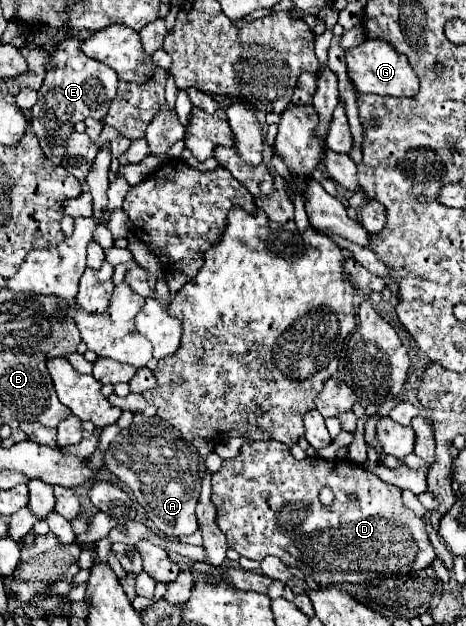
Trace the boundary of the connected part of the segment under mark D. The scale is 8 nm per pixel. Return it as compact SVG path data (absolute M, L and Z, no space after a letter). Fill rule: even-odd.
M251 441L251 443L245 443L241 447L241 453L233 459L225 459L221 469L217 473L213 473L213 495L211 495L211 501L215 503L217 507L217 525L219 529L225 533L227 537L227 543L229 547L233 547L241 557L249 557L249 559L255 559L255 561L263 561L267 555L275 555L279 557L287 567L297 567L301 569L305 575L311 575L315 579L315 583L323 585L323 587L329 587L329 585L341 585L341 583L365 583L369 579L375 579L375 577L391 577L391 575L403 575L403 573L411 573L411 571L419 571L419 569L425 569L431 565L433 557L435 557L435 551L427 539L427 531L425 531L425 523L421 521L421 517L417 517L411 509L405 509L403 503L401 503L401 489L395 487L395 485L389 485L385 481L381 481L375 473L367 471L363 465L355 463L355 461L349 461L349 459L321 459L321 457L307 457L303 461L297 461L291 453L289 453L289 447L287 445L281 445L279 441ZM323 487L329 487L335 495L333 503L331 505L323 505L319 501L319 491ZM353 493L357 495L357 501L351 503L347 501L347 495Z

